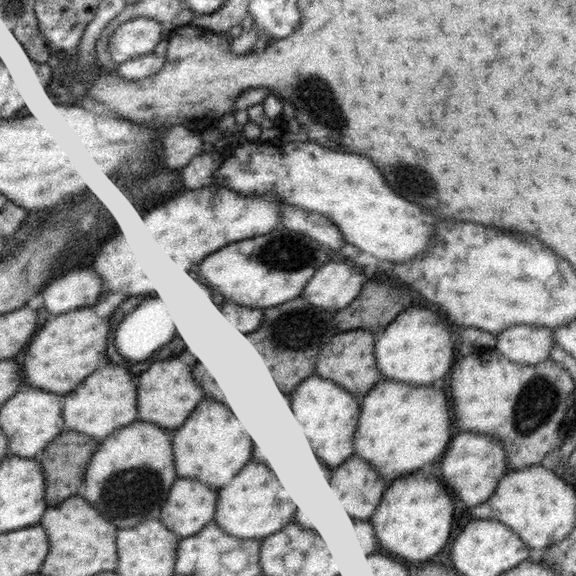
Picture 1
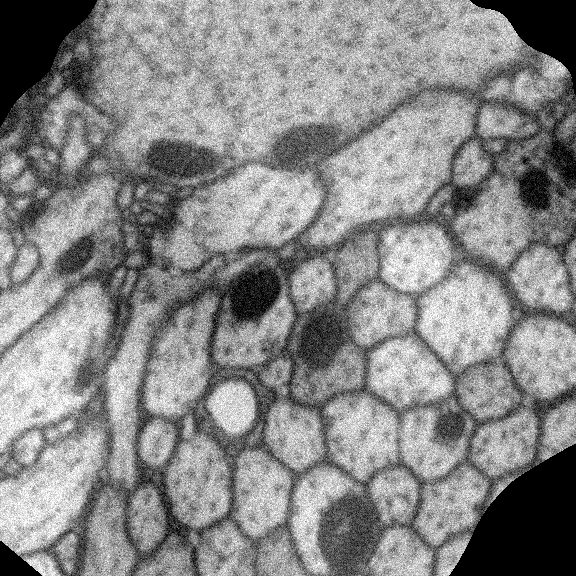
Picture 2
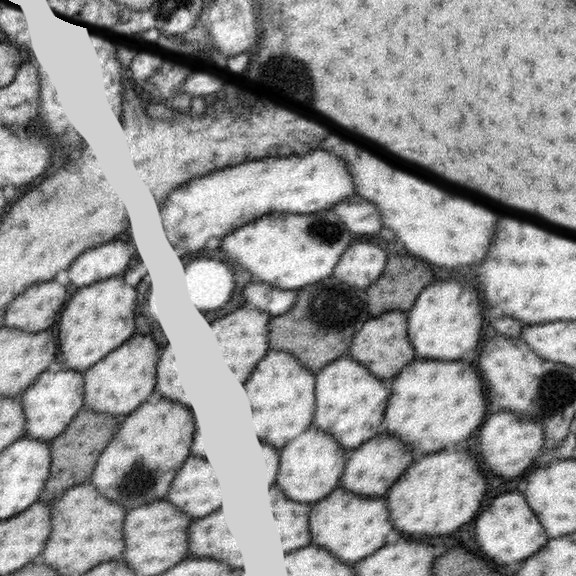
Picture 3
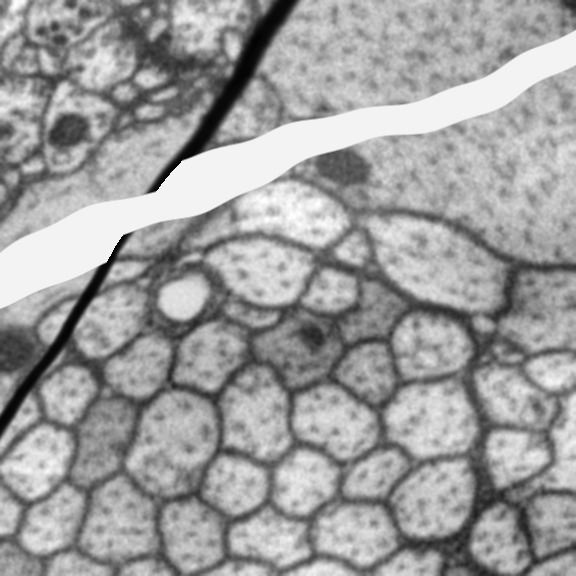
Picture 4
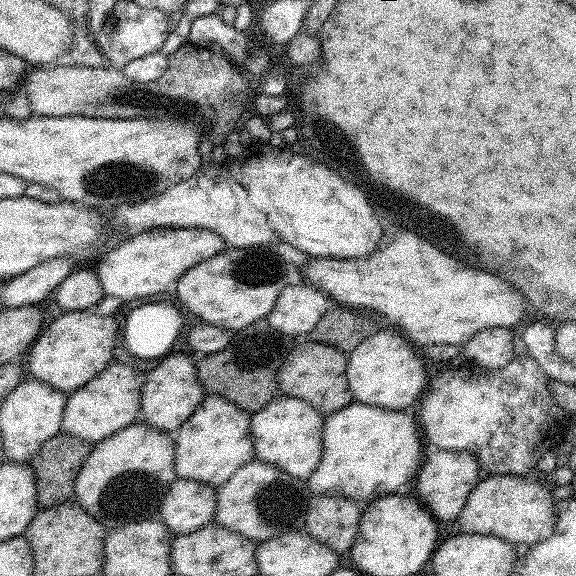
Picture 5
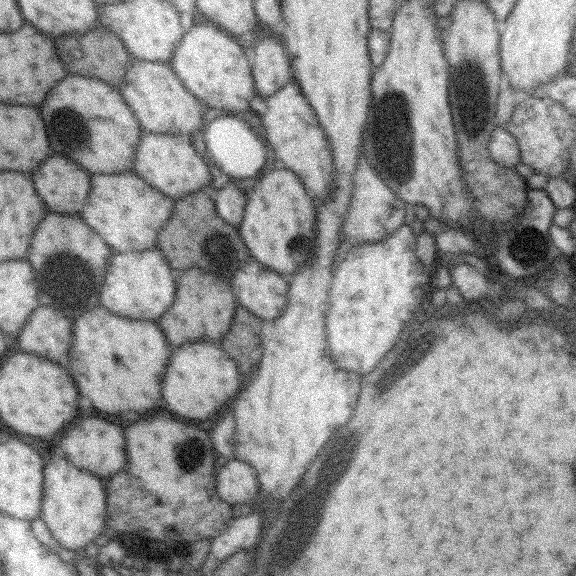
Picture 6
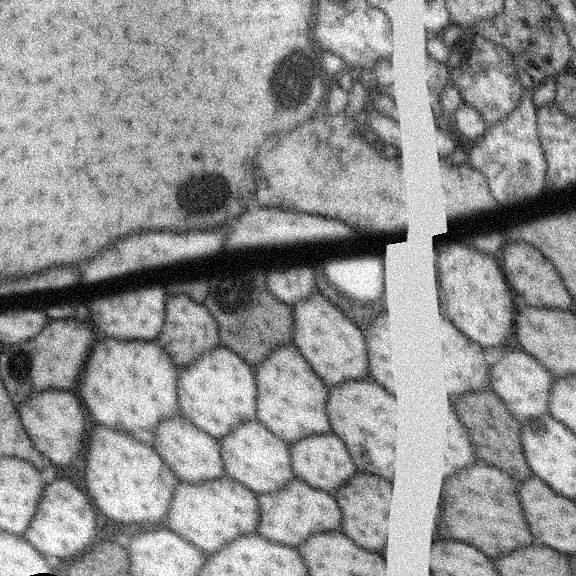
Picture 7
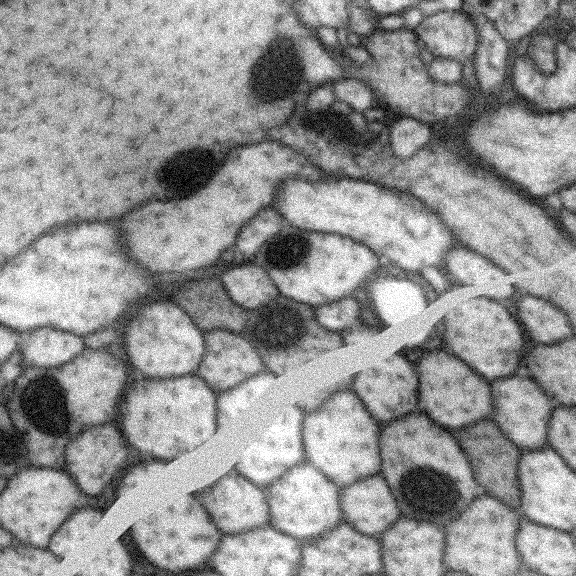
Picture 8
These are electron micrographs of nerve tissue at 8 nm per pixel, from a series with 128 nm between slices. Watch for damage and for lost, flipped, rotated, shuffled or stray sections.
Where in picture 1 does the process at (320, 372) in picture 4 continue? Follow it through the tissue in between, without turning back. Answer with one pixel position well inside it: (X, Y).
(285, 349)

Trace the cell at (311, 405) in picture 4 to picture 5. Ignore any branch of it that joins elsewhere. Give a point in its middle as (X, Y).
(287, 431)

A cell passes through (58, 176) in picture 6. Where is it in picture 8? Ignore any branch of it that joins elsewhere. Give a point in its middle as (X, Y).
(369, 505)

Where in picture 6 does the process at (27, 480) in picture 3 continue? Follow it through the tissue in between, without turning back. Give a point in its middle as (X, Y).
(57, 5)

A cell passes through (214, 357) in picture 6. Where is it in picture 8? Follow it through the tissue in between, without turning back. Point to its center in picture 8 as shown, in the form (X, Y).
(163, 341)

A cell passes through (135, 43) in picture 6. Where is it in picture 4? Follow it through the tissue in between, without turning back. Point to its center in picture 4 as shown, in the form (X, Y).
(66, 395)

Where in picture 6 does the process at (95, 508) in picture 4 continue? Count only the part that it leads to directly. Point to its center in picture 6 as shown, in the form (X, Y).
(22, 66)

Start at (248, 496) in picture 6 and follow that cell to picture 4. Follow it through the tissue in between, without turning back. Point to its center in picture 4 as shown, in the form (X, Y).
(554, 371)

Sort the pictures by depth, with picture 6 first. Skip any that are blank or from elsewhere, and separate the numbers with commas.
6, 5, 2, 1, 8, 3, 7, 4

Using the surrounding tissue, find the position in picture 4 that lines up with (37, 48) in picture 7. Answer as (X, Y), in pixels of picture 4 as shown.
(508, 17)

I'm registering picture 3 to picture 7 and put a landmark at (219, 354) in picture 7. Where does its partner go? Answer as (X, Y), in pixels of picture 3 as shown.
(358, 361)

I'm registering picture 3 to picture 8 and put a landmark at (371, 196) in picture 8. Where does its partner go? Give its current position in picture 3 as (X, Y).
(220, 185)

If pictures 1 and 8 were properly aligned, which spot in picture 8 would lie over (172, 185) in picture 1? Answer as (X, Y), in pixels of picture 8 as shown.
(405, 181)

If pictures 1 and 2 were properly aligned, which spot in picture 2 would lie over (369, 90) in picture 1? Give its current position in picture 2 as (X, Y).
(186, 112)

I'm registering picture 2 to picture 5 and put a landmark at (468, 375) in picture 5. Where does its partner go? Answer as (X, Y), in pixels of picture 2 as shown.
(470, 205)

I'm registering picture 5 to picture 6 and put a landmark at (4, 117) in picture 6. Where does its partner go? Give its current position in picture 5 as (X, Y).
(107, 566)

